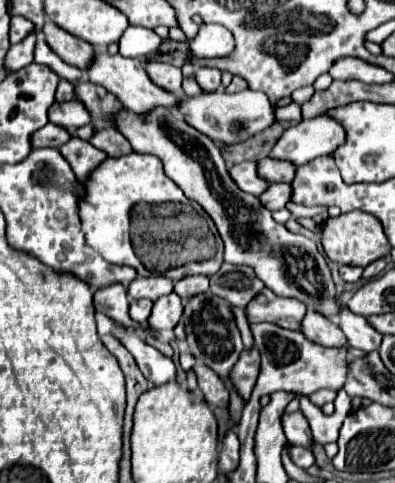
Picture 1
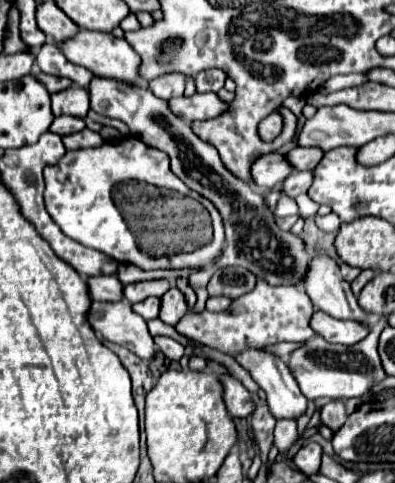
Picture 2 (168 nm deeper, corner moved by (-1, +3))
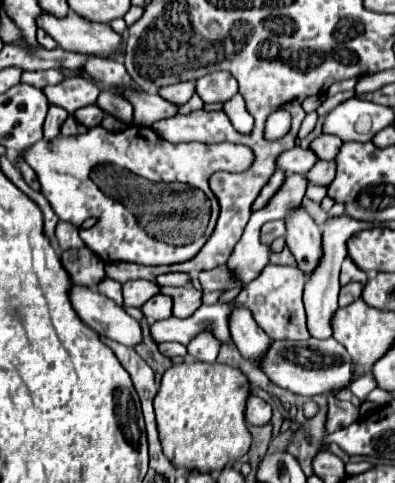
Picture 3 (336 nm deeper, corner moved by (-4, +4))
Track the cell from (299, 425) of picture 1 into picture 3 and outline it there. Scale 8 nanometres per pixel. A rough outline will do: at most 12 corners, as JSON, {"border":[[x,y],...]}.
{"border":[[246,307],[230,311],[230,337],[254,365],[270,337]]}

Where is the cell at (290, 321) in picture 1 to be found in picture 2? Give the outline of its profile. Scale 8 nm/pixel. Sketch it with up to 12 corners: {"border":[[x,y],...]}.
{"border":[[269,286],[227,312],[187,312],[185,338],[225,354],[305,342],[313,304],[301,286]]}

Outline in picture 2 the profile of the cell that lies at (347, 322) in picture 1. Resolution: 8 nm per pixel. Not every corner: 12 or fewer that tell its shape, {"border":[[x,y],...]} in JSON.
{"border":[[325,254],[303,282],[311,302],[369,326],[351,284]]}

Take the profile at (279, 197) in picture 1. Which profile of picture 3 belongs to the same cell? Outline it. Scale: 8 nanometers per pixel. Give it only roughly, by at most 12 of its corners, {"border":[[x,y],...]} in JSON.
{"border":[[318,161],[306,175],[316,185],[336,177],[334,161]]}

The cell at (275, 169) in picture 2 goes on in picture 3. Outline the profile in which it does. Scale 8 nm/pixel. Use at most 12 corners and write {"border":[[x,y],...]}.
{"border":[[294,147],[278,157],[286,173],[308,173],[318,157],[312,149]]}

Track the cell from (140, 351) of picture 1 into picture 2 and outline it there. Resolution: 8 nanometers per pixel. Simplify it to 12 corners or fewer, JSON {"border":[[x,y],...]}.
{"border":[[93,302],[101,338],[151,362],[157,348],[129,302]]}

